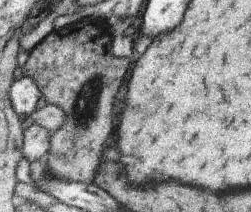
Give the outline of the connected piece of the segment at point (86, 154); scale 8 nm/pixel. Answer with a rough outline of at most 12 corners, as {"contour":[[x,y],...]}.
{"contour":[[107,18],[45,36],[23,76],[67,112],[53,178],[97,178],[115,130],[117,58]]}

